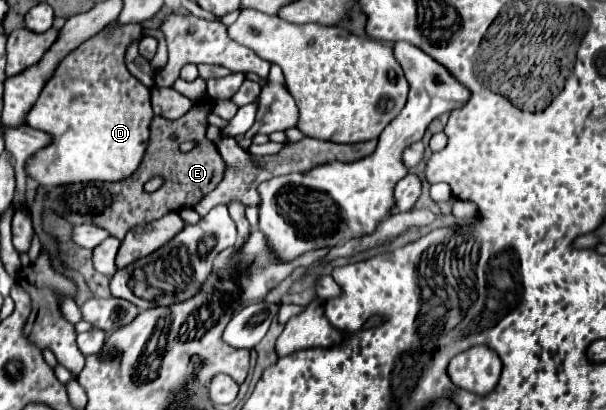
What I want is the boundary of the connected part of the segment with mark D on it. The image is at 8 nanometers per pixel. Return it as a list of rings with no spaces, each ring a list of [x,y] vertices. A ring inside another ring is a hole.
[[[127,24],[127,26],[115,26],[105,28],[91,40],[83,42],[77,50],[73,50],[57,68],[55,76],[47,80],[39,100],[27,114],[27,124],[31,128],[43,130],[53,136],[53,142],[49,148],[43,148],[35,152],[27,160],[27,172],[29,176],[39,182],[41,186],[63,186],[63,184],[79,184],[79,182],[119,182],[125,180],[139,168],[145,150],[147,140],[151,136],[151,90],[141,84],[125,66],[125,54],[127,48],[133,42],[139,42],[143,38],[143,26],[141,24]]]

